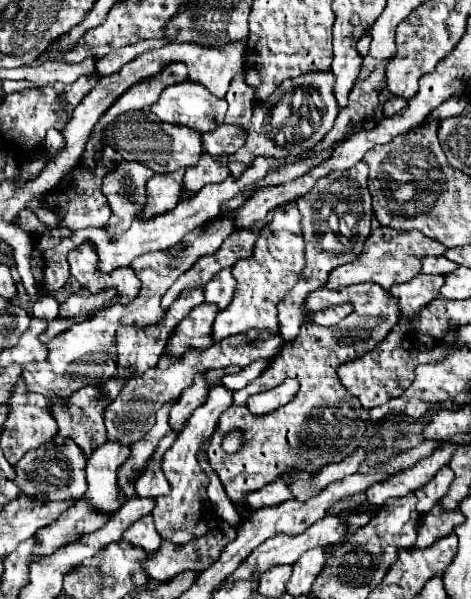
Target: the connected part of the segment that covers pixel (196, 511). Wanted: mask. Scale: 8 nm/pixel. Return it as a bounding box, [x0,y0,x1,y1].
[151,383,233,545]

